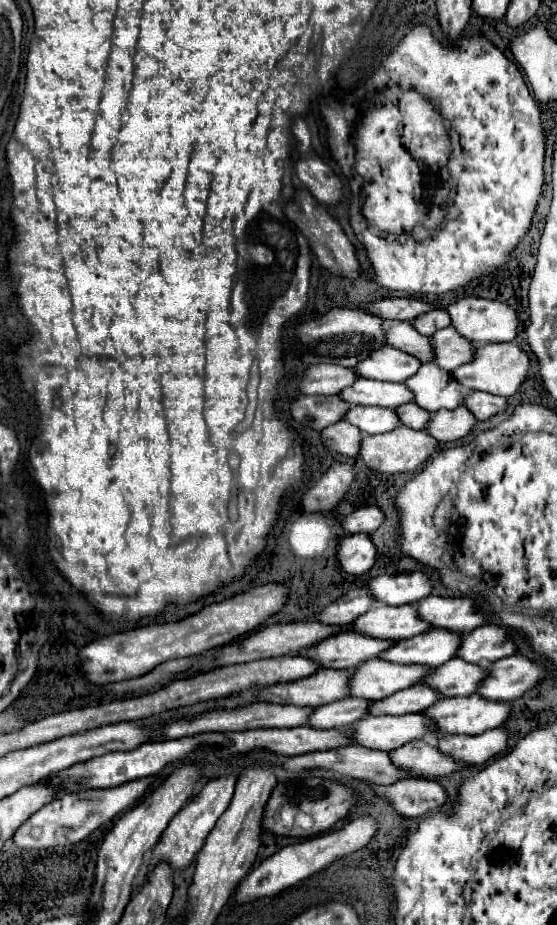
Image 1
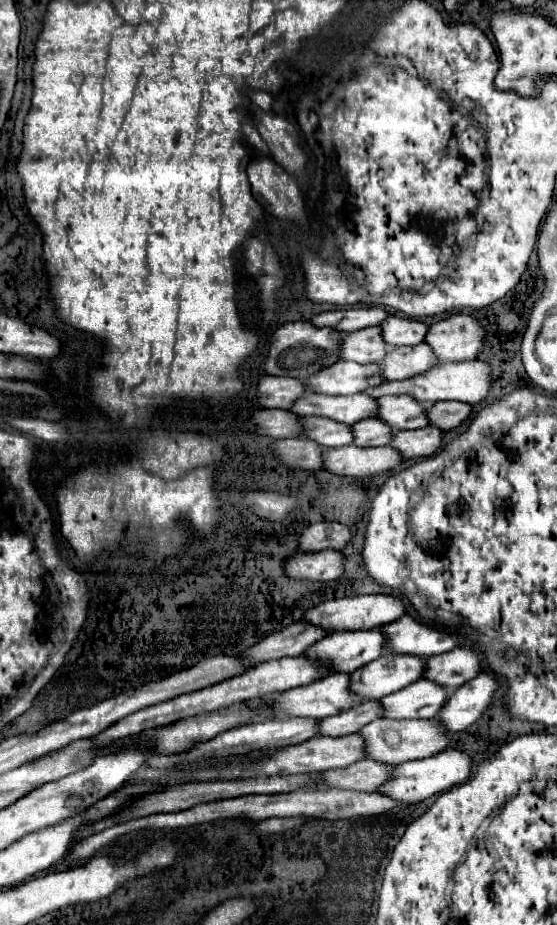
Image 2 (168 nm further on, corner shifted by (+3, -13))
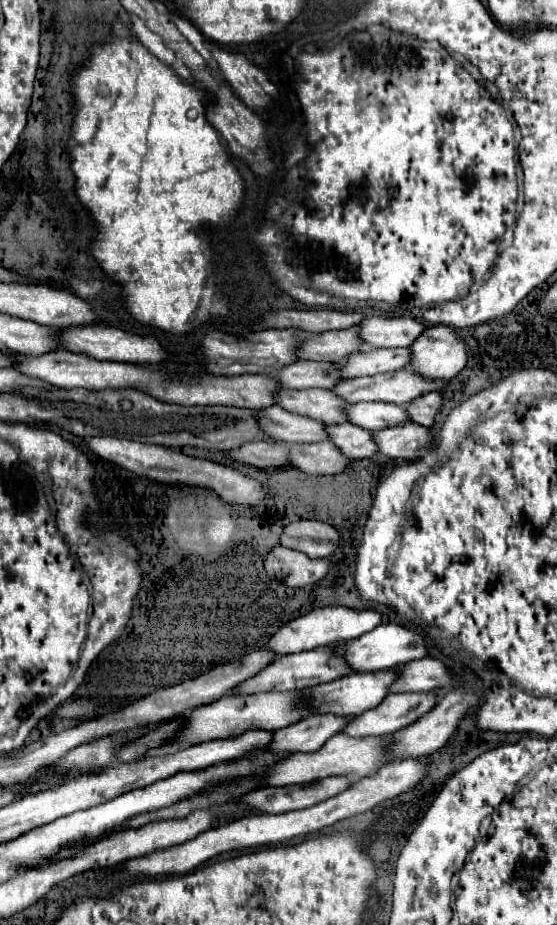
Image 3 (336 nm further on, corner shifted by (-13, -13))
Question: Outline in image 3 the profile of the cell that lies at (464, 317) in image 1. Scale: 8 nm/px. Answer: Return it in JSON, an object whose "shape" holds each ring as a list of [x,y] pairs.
{"shape":[[[434,325],[426,329],[420,339],[414,341],[410,369],[424,377],[456,377],[468,363],[466,343],[446,325]]]}

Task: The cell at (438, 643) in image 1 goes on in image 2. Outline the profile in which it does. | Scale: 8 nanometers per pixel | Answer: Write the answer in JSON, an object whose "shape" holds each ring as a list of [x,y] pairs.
{"shape":[[[382,653],[378,659],[350,673],[350,691],[356,693],[360,699],[382,699],[384,695],[400,691],[412,681],[418,681],[422,663],[424,663],[422,657],[392,657],[392,653]]]}

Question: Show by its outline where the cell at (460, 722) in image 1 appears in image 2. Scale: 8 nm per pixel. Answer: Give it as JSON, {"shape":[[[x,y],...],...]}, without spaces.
{"shape":[[[376,719],[368,723],[364,729],[358,731],[358,735],[364,739],[364,753],[366,759],[372,759],[382,765],[400,765],[404,761],[414,759],[426,759],[430,755],[436,755],[436,751],[444,751],[450,743],[450,735],[442,733],[442,727],[436,719],[426,721],[384,721]]]}

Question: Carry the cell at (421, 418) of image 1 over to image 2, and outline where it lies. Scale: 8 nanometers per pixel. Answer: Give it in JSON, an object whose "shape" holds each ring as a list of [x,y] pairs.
{"shape":[[[362,419],[356,425],[350,425],[352,431],[352,445],[356,447],[382,447],[388,445],[388,437],[392,429],[384,427],[382,421],[376,419]]]}

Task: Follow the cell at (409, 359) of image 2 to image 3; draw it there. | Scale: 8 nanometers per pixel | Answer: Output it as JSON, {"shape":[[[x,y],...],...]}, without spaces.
{"shape":[[[366,349],[356,353],[344,365],[344,377],[372,377],[378,373],[392,373],[410,365],[410,349]]]}

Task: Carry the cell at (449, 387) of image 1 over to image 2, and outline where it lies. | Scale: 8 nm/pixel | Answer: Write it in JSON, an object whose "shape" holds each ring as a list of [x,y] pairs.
{"shape":[[[378,397],[378,419],[390,425],[394,431],[398,429],[420,429],[426,427],[424,421],[424,405],[416,405],[412,397]]]}

